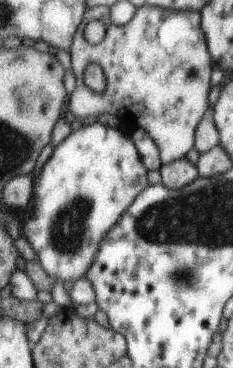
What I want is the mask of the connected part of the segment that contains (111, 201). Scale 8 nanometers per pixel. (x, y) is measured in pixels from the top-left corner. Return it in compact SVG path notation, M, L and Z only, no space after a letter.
M88 121L64 138L54 149L51 158L43 164L32 188L33 207L30 219L20 223L21 237L25 238L37 255L39 264L53 282L75 282L82 279L95 260L100 242L115 226L122 214L133 204L135 197L149 186L148 168L138 148L119 128Z

